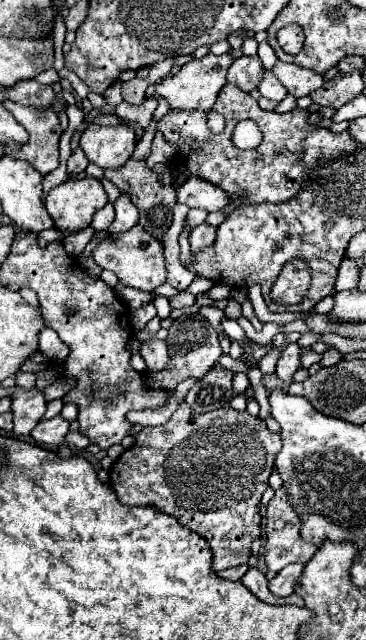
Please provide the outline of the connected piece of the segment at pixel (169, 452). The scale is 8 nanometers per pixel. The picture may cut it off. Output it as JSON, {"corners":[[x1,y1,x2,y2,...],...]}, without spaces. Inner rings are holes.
{"corners":[[186,402,178,406,164,426,142,428,134,444,112,464,110,486,124,506,156,506,174,516,182,526,202,536,212,550,212,568,216,572,246,564,250,546,260,536,260,498,268,488,268,476,274,468,274,456,280,450,280,436,266,428,266,422,250,416,246,410,220,408,206,414,194,414]]}

